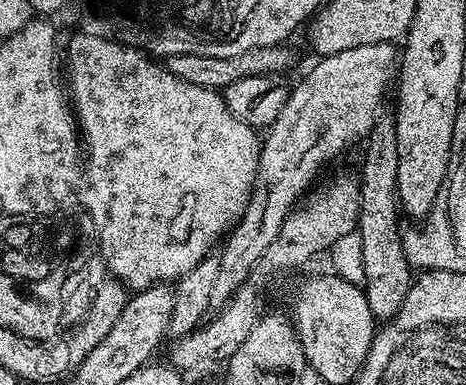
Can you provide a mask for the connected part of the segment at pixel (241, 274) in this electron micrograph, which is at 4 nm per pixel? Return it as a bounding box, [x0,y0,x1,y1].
[211,42,399,307]

